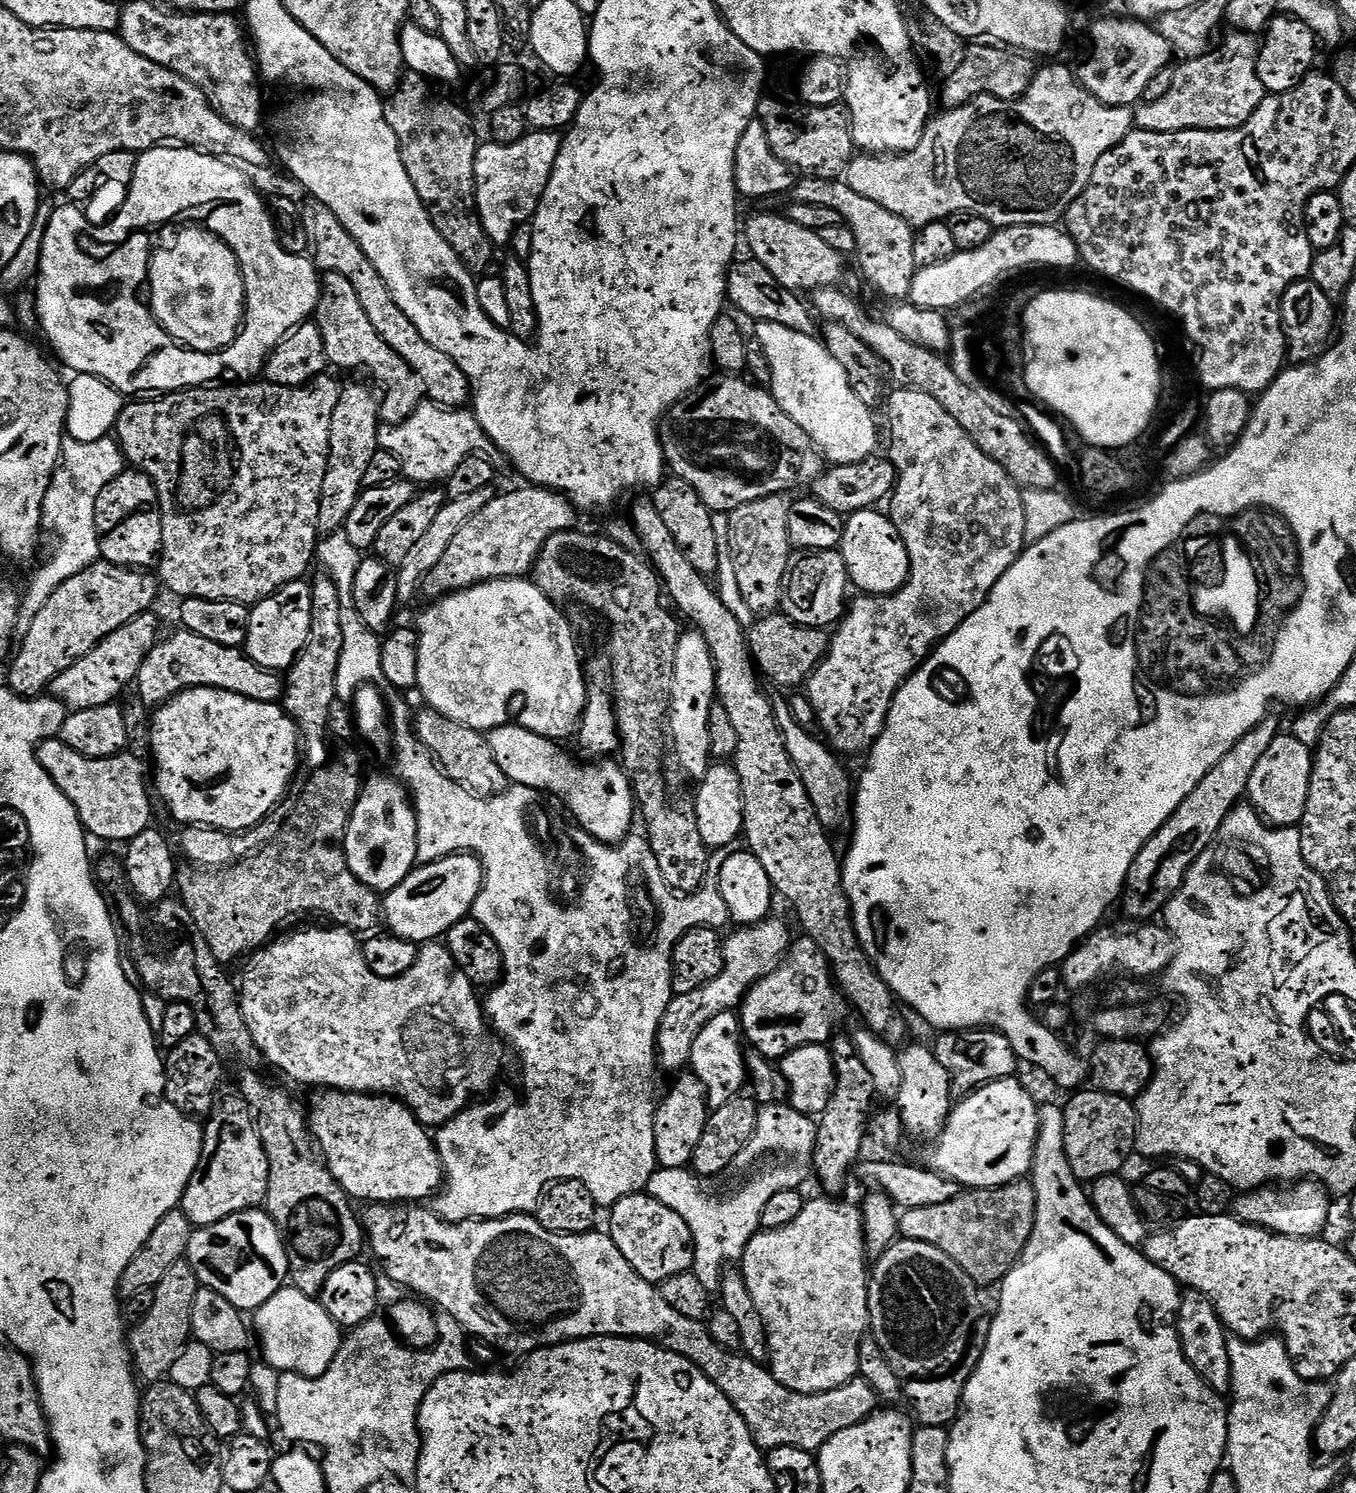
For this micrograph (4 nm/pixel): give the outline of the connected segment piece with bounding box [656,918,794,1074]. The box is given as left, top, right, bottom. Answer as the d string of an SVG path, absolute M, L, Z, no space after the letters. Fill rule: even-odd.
M769 918L758 924L741 927L732 937L724 940L724 965L722 974L706 986L698 990L690 990L690 994L673 995L670 1006L666 1006L666 1014L662 1014L662 1022L658 1026L656 1039L656 1054L658 1064L671 1074L680 1074L692 1063L694 1041L702 1034L702 1026L710 1022L710 1018L718 1018L718 1014L739 1009L744 997L753 984L765 979L789 955L789 949L794 941L794 933L788 929L784 920Z

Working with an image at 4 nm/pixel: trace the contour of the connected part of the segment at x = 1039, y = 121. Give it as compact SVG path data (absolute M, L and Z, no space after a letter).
M1048 62L1048 64L1037 71L1032 84L1026 90L1026 94L1018 100L999 100L993 96L980 96L977 100L971 100L968 104L963 104L957 108L950 108L933 115L927 126L924 127L922 138L918 142L918 146L914 146L914 150L909 152L901 152L899 154L856 154L853 155L850 166L842 177L850 190L854 190L864 197L878 202L878 206L882 206L885 210L890 210L890 214L898 214L898 218L902 218L907 224L912 225L913 229L919 230L928 224L934 222L949 221L953 216L977 216L978 218L986 218L986 222L990 222L993 229L1013 228L1014 226L1026 226L1027 224L1050 224L1059 225L1063 221L1068 207L1073 204L1082 194L1082 190L1086 190L1086 186L1090 182L1090 174L1094 174L1094 166L1098 166L1098 158L1102 158L1102 154L1106 154L1110 150L1114 150L1114 146L1118 146L1128 137L1129 132L1134 128L1134 112L1131 107L1115 108L1109 104L1098 102L1091 94L1080 84L1077 75L1067 68L1064 64L1052 64L1056 62Z

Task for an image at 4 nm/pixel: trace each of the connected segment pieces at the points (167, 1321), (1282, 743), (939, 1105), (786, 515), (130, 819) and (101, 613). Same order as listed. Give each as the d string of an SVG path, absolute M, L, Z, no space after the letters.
M187 1259L174 1262L170 1270L166 1270L166 1278L158 1282L154 1289L152 1305L144 1315L144 1319L135 1325L130 1332L130 1351L134 1371L141 1381L160 1382L171 1373L174 1362L182 1358L185 1348L192 1340L192 1311L194 1310L194 1294L201 1287L200 1279L188 1264Z
M1281 734L1274 738L1274 742L1270 742L1270 747L1266 749L1266 754L1262 754L1262 759L1258 761L1258 766L1254 770L1254 774L1250 774L1247 794L1247 799L1250 801L1252 807L1260 813L1261 817L1263 817L1269 825L1282 828L1299 825L1306 810L1306 798L1310 794L1313 759L1313 749L1303 745L1294 735Z
M905 1043L898 1052L902 1066L902 1086L894 1089L897 1104L895 1107L898 1109L905 1133L913 1132L916 1136L935 1138L944 1129L944 1123L948 1121L948 1113L954 1107L952 1079L946 1066L938 1062L935 1051L929 1045L927 1048L924 1044L912 1043Z
M784 494L758 498L758 502L746 502L746 506L738 506L727 513L726 552L732 555L731 579L742 590L746 605L750 606L756 618L773 615L784 599L788 566L794 556L790 542L792 504L788 499Z
M59 738L42 741L36 757L42 762L46 774L50 774L54 786L70 798L85 832L98 834L98 838L105 842L131 842L153 823L152 800L148 797L150 784L144 781L145 761L141 757L125 750L119 756L90 758L78 754L78 750L66 746L66 742Z
M103 562L92 564L80 574L75 574L74 578L67 579L51 595L50 602L43 607L38 618L34 619L30 632L22 639L15 654L11 657L13 660L8 668L7 687L11 688L14 695L25 698L45 695L49 691L52 680L58 678L62 670L74 666L78 658L90 654L90 650L94 650L94 646L100 644L102 638L114 634L114 630L126 626L126 622L149 611L156 600L156 588L158 589L157 577L147 571L119 568L116 564Z

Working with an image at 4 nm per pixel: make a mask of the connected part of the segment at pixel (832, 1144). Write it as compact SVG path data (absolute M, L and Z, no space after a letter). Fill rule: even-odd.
M837 1035L831 1041L830 1049L836 1071L836 1085L829 1105L818 1117L820 1125L817 1128L815 1125L814 1128L814 1147L810 1152L810 1164L814 1169L814 1176L820 1179L821 1186L828 1191L825 1193L836 1198L843 1193L840 1191L847 1186L848 1175L851 1172L853 1175L861 1159L864 1135L868 1132L868 1115L872 1112L872 1103L876 1100L878 1086L874 1082L874 1074L870 1074L867 1062L858 1054L856 1041L851 1035Z

